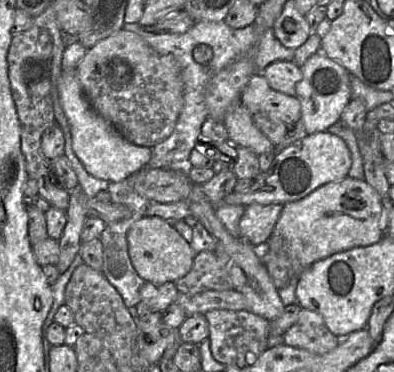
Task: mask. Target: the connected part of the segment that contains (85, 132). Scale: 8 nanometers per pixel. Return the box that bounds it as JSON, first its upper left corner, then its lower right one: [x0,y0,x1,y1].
[57,70,152,182]

